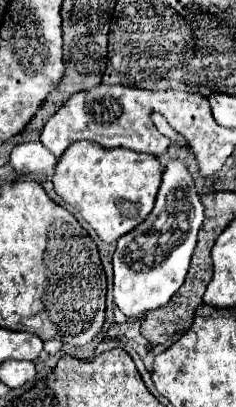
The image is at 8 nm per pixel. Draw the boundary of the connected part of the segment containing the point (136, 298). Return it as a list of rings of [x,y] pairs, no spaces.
[[[178,160],[168,162],[168,166],[162,174],[162,186],[156,196],[154,210],[148,214],[148,218],[140,226],[136,226],[132,232],[124,234],[118,240],[118,248],[114,252],[114,302],[124,316],[128,316],[128,318],[142,316],[148,310],[164,306],[176,294],[176,290],[182,286],[182,282],[186,278],[202,220],[204,220],[204,206],[196,194],[194,180],[192,180],[188,168]]]

